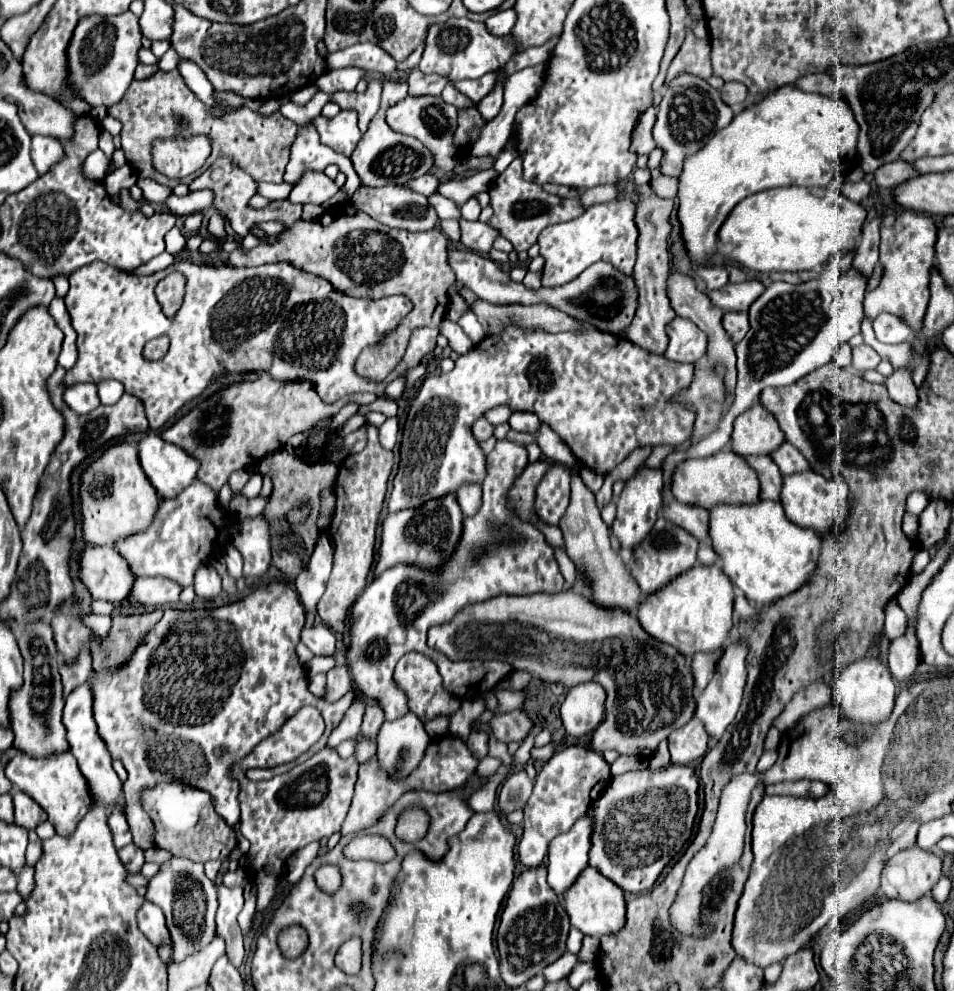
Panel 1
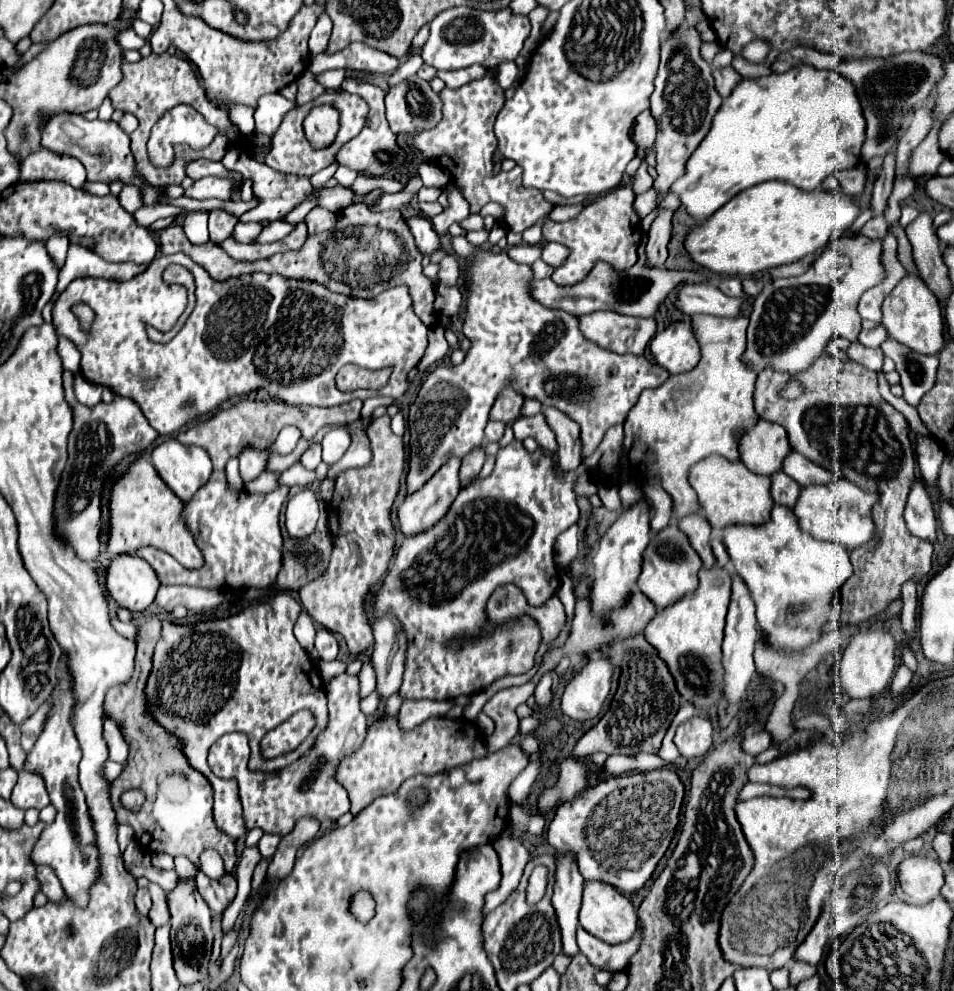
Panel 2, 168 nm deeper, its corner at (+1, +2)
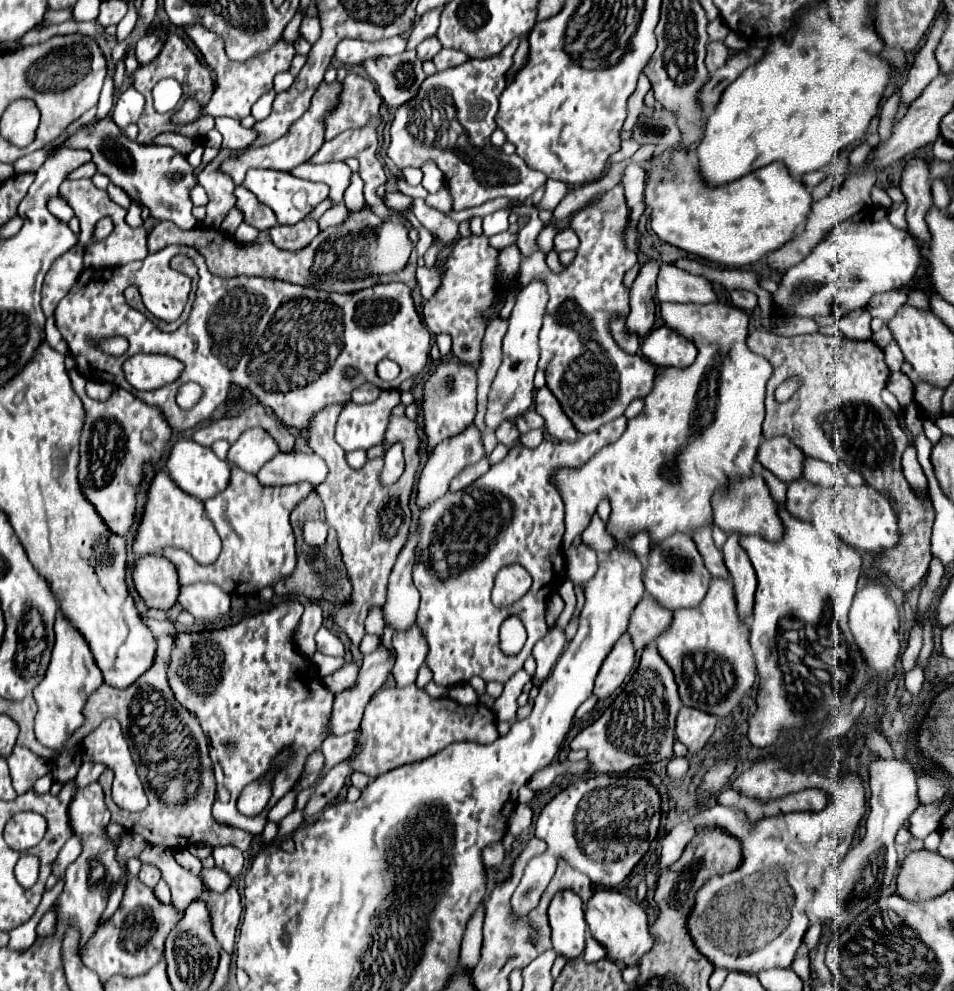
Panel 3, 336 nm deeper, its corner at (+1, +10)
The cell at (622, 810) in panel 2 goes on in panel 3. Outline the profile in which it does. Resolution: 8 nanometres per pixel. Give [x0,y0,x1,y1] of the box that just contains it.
[511,776,661,918]

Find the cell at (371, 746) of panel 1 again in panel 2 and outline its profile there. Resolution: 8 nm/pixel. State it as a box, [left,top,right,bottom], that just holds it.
[379,694,401,720]

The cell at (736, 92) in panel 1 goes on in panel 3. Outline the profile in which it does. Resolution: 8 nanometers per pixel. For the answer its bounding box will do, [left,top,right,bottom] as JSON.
[705,42,729,72]

